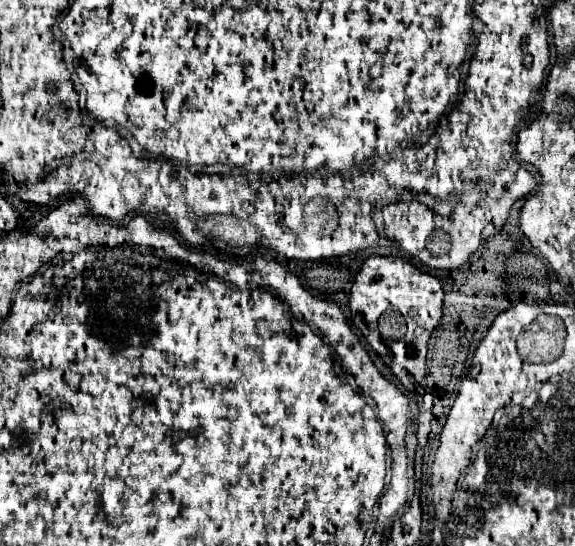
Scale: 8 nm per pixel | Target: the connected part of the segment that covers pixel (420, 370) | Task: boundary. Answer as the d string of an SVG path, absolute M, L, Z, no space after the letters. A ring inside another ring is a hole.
M376 256L376 258L368 258L364 262L364 266L360 268L352 292L350 292L350 300L366 300L368 306L372 306L370 302L382 304L382 308L374 308L372 312L362 312L364 316L364 324L368 328L362 328L362 332L366 330L366 340L372 346L372 350L382 358L382 362L392 370L392 374L396 378L400 378L400 384L408 390L408 392L418 392L418 390L426 390L428 388L428 378L426 378L426 346L430 340L432 330L436 328L436 324L442 318L442 300L444 300L444 290L438 278L420 272L418 268L414 268L412 264L400 260L400 258L392 258L392 256ZM386 310L396 310L404 316L406 324L408 324L408 332L406 336L396 342L396 344L388 344L380 340L380 334L376 330L376 322L380 318L382 312Z

